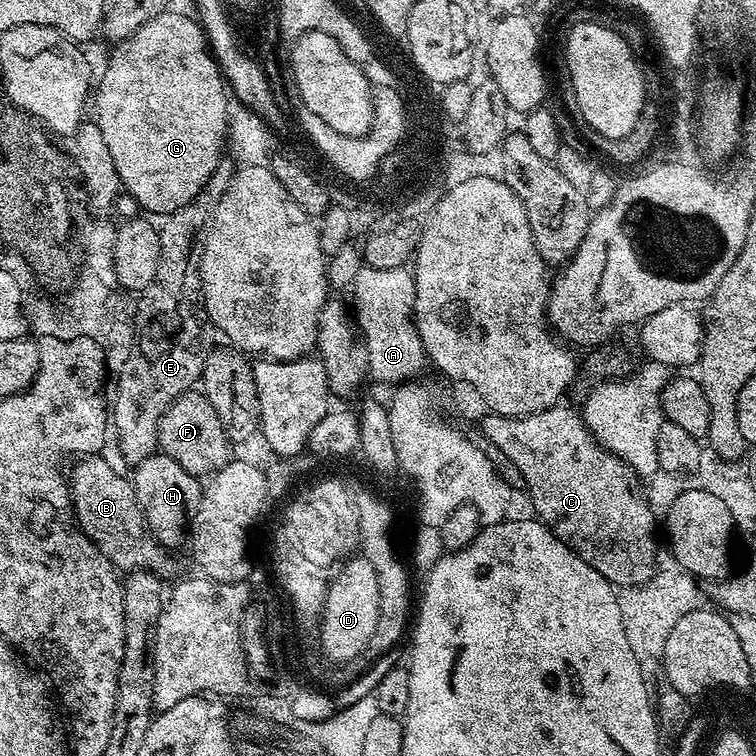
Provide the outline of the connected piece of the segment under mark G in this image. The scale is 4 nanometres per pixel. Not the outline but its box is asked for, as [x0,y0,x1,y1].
[94,10,230,218]

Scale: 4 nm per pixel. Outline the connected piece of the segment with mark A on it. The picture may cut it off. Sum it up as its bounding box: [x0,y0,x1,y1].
[352,266,428,384]

